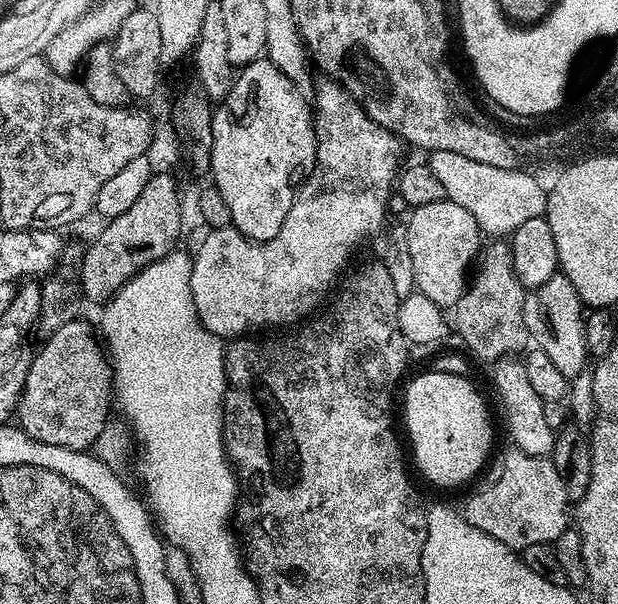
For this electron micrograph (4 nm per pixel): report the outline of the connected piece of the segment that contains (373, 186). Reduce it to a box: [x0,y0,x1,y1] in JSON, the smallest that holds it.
[190,81,404,339]

